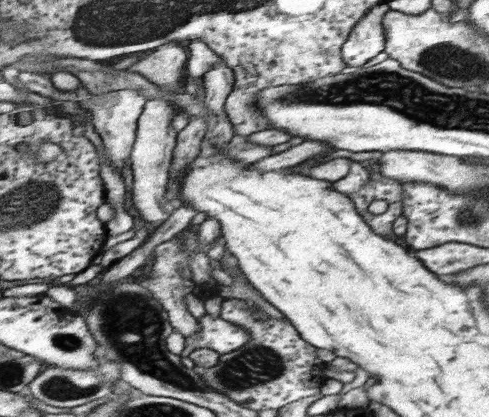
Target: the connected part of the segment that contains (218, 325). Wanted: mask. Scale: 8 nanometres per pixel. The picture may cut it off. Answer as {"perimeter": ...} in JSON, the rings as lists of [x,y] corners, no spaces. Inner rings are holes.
{"perimeter":[[[207,314],[198,321],[200,321],[202,330],[198,334],[192,334],[188,340],[188,348],[192,348],[192,351],[210,348],[224,355],[243,349],[253,340],[246,327],[240,327],[226,319],[215,318]]]}

